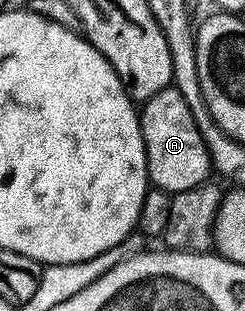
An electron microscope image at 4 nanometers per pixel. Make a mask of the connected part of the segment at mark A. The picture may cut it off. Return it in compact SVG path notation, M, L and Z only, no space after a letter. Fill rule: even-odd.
M174 86L164 88L150 100L144 101L139 108L139 119L141 121L141 137L145 143L145 160L149 163L149 178L158 189L172 194L197 188L210 179L210 154L200 130L197 129L195 118L192 117L192 112L179 89Z

